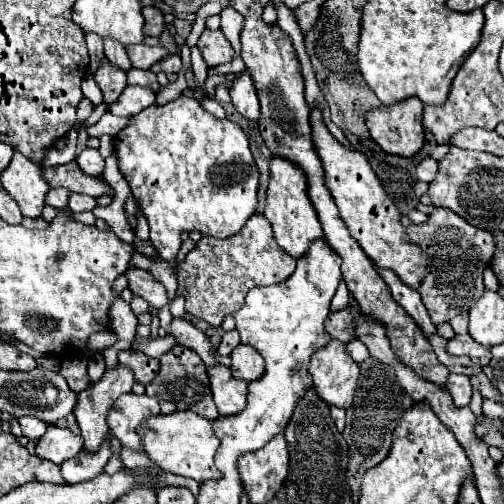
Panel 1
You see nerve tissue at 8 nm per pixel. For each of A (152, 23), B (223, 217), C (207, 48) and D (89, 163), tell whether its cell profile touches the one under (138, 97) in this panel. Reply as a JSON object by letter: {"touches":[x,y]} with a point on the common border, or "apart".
{"A":"apart","B":{"touches":[142,109]},"C":"apart","D":"apart"}

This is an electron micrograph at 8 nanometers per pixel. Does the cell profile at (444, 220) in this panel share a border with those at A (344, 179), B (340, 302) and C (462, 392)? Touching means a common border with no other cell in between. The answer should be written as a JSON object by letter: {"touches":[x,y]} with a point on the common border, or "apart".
{"A":{"touches":[423,253]},"B":"apart","C":"apart"}

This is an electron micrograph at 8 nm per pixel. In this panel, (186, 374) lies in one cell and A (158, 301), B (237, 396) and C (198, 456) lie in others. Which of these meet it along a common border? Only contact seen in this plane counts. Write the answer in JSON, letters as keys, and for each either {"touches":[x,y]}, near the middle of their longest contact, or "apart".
{"A":"apart","B":{"touches":[211,392]},"C":{"touches":[196,413]}}

